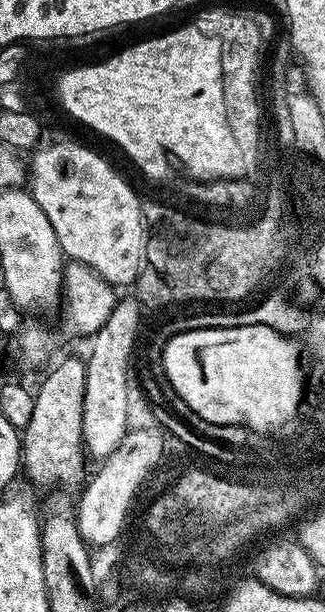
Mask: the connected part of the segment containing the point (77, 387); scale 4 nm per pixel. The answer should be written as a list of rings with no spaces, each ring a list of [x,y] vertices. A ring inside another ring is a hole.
[[[71,356],[68,360],[63,360],[47,377],[43,380],[39,392],[34,393],[35,406],[33,408],[33,418],[30,419],[29,426],[21,436],[21,462],[25,467],[26,479],[31,482],[35,480],[48,480],[55,484],[58,480],[79,480],[83,476],[83,458],[85,451],[82,436],[82,416],[83,403],[85,402],[86,386],[86,363],[82,359]]]

